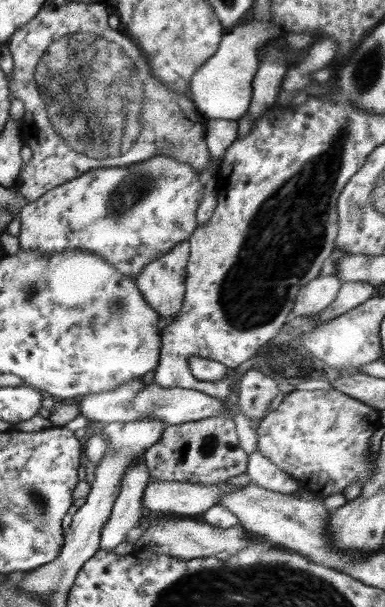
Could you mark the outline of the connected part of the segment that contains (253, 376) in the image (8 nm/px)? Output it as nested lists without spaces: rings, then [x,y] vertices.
[[[253,369],[240,377],[237,386],[240,397],[238,405],[250,420],[263,419],[279,393],[278,383],[274,379]]]

